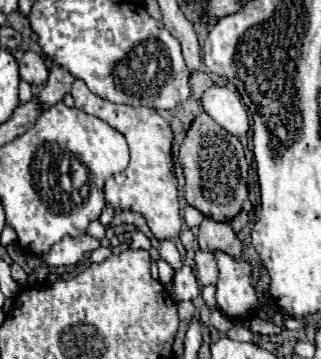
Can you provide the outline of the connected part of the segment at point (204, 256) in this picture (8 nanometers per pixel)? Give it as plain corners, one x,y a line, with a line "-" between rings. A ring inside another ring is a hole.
195,253
197,263
197,279
201,285
215,285
217,283
217,261
213,253

